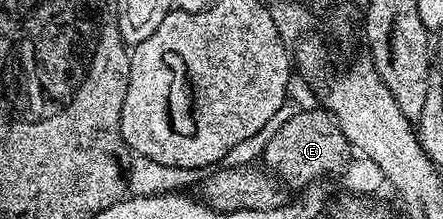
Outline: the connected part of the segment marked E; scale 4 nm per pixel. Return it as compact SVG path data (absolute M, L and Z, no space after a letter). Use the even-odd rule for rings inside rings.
M303 109L295 113L271 138L263 149L262 164L278 180L287 186L288 190L303 191L308 186L316 184L321 177L330 173L342 174L349 164L347 152L352 152L352 145L341 131L337 119L327 109Z

